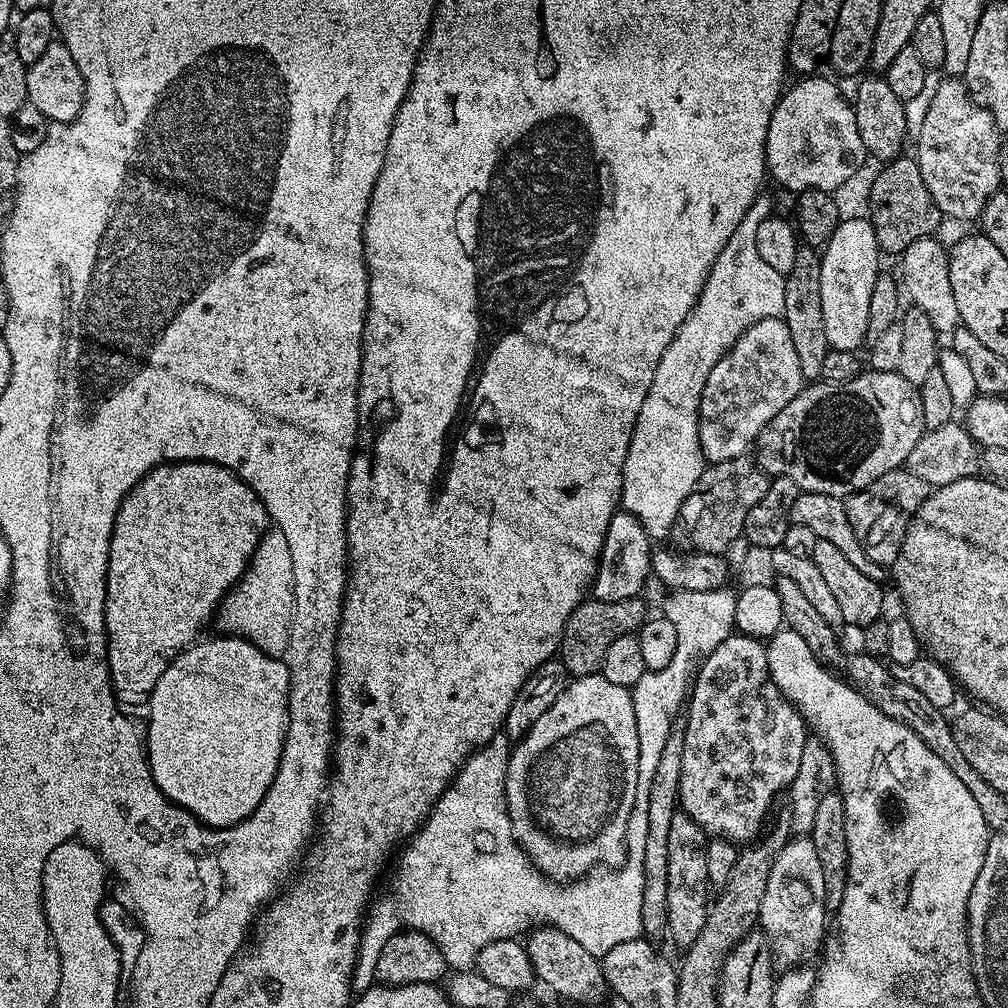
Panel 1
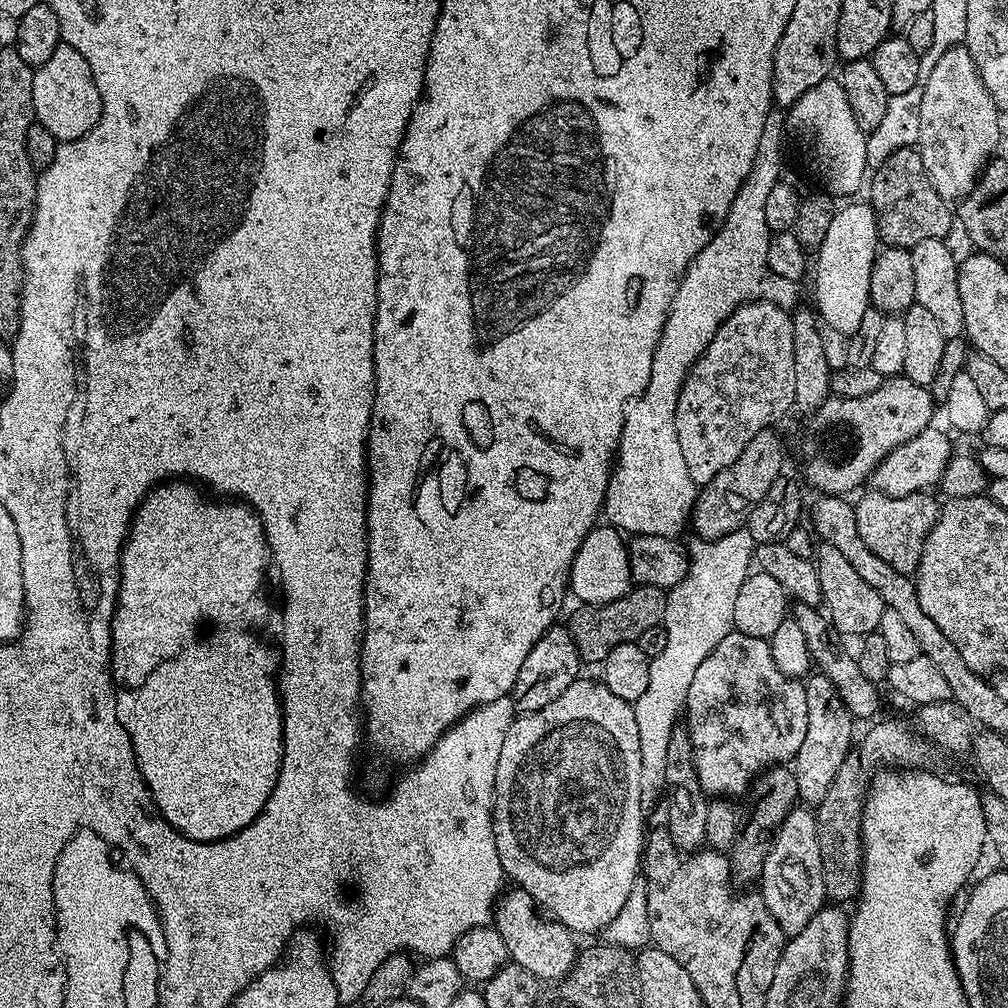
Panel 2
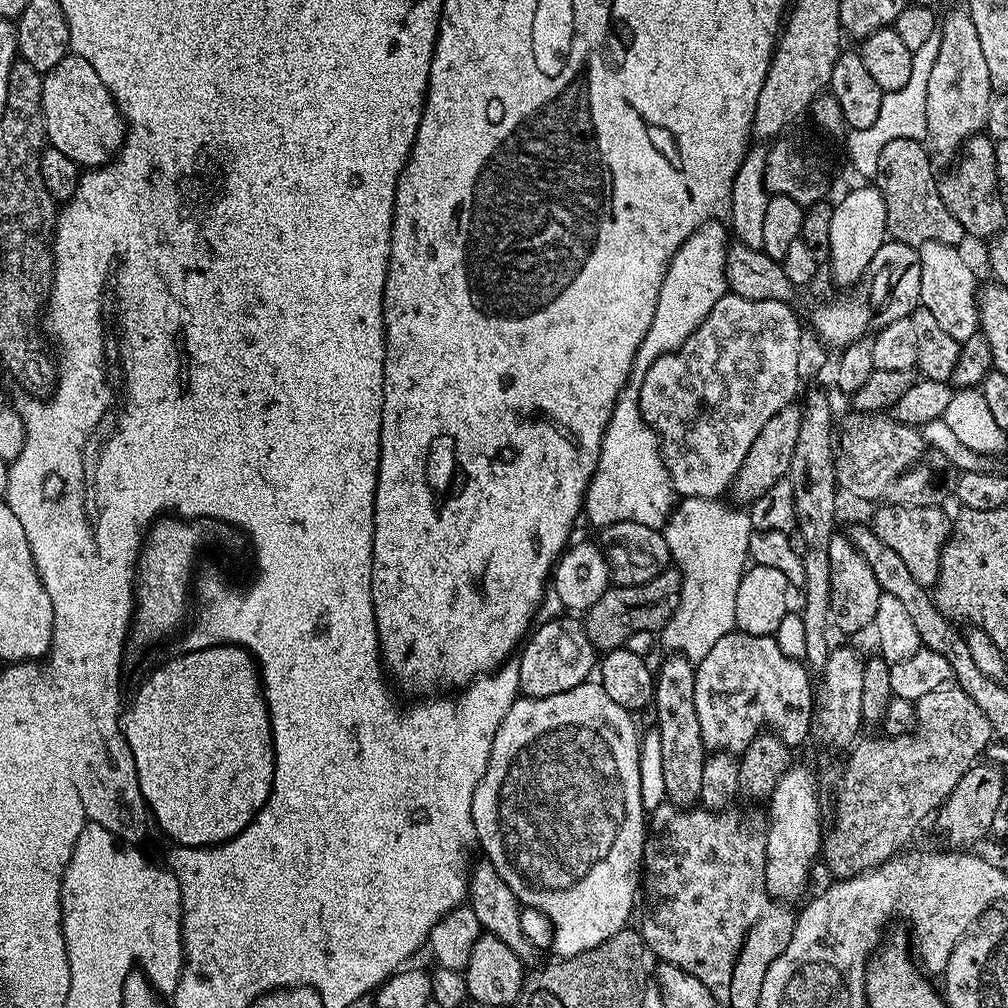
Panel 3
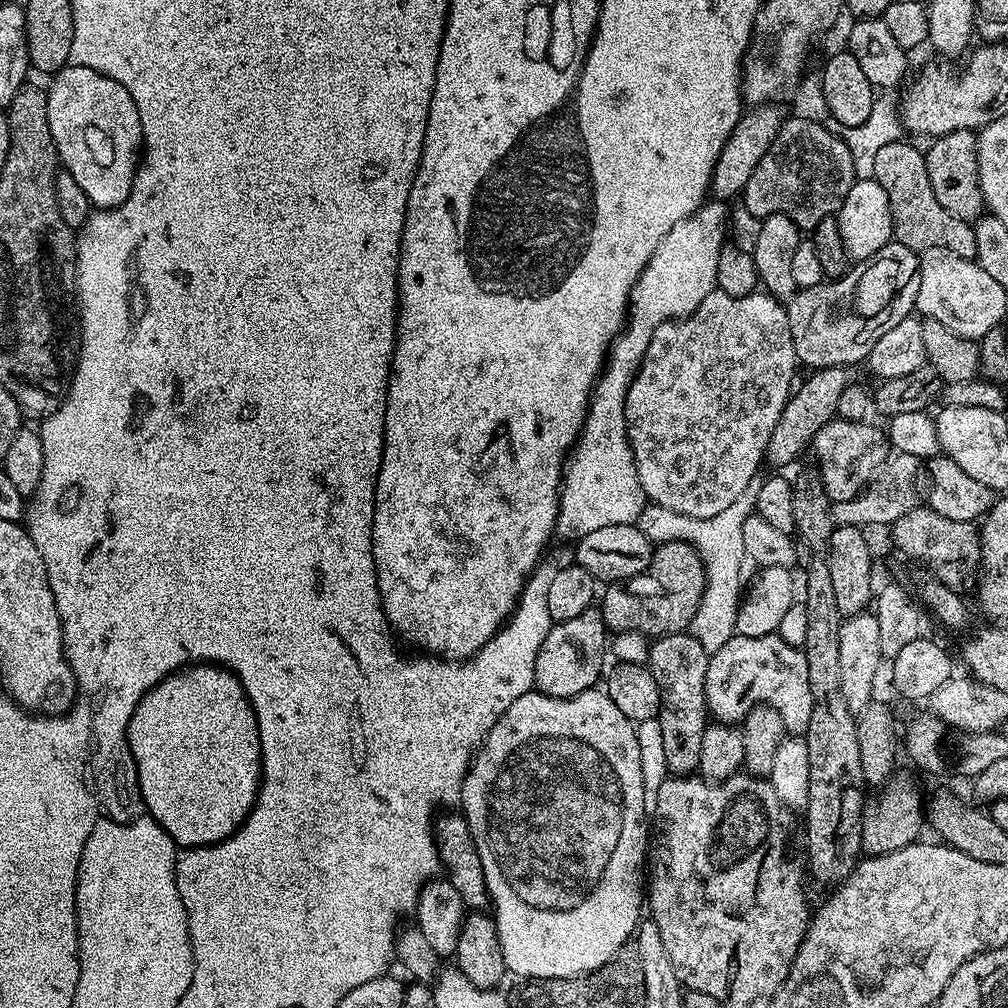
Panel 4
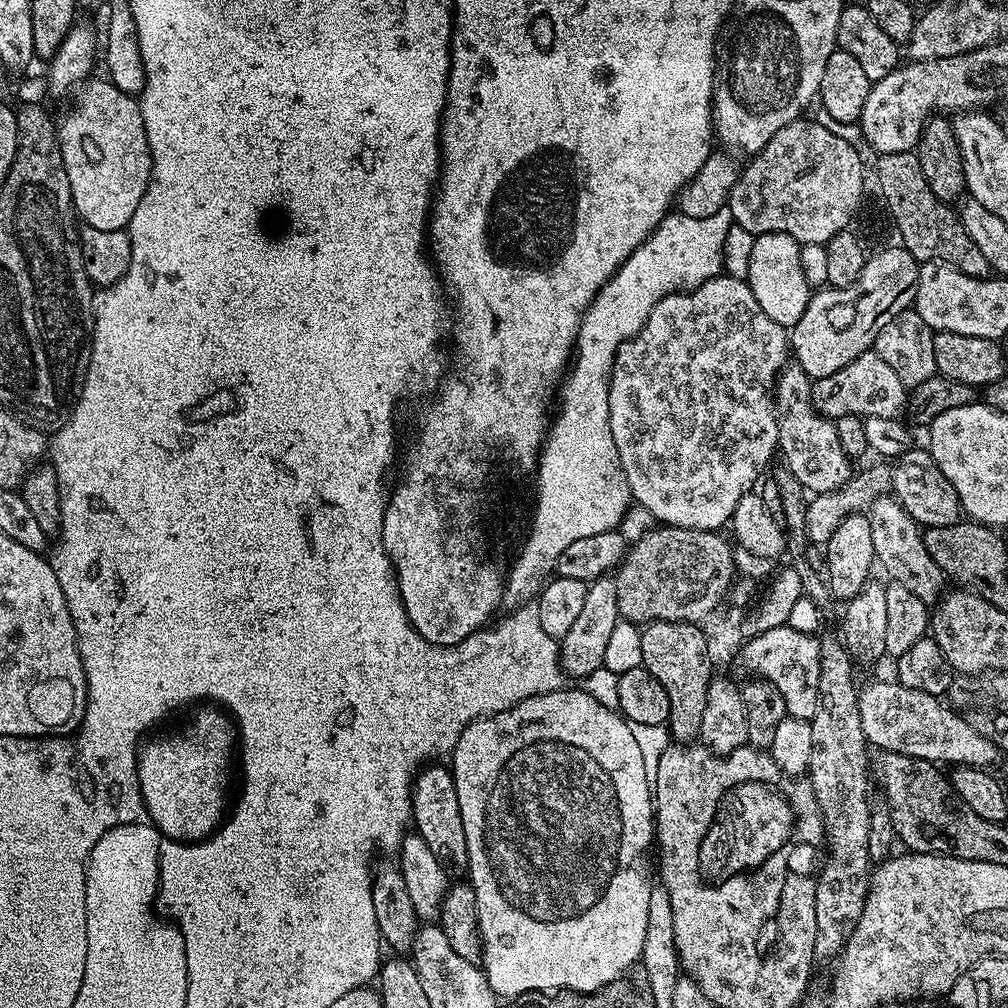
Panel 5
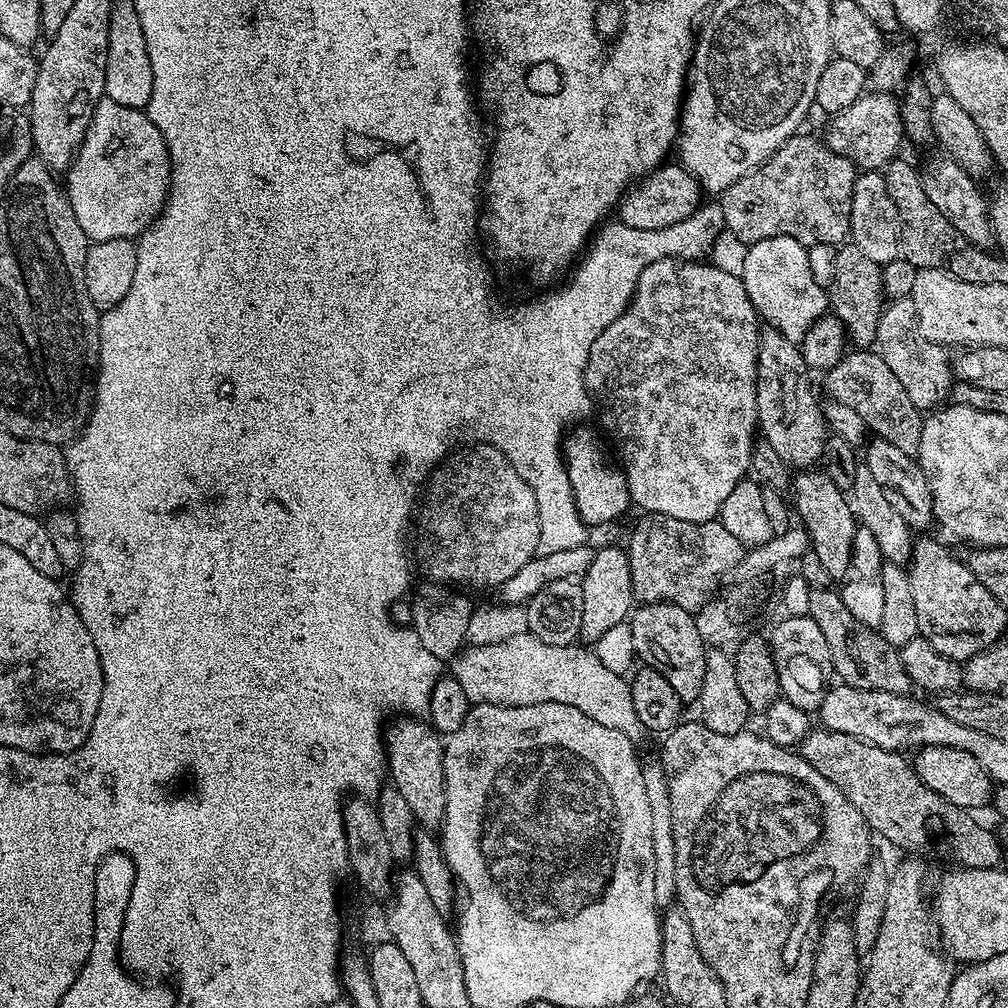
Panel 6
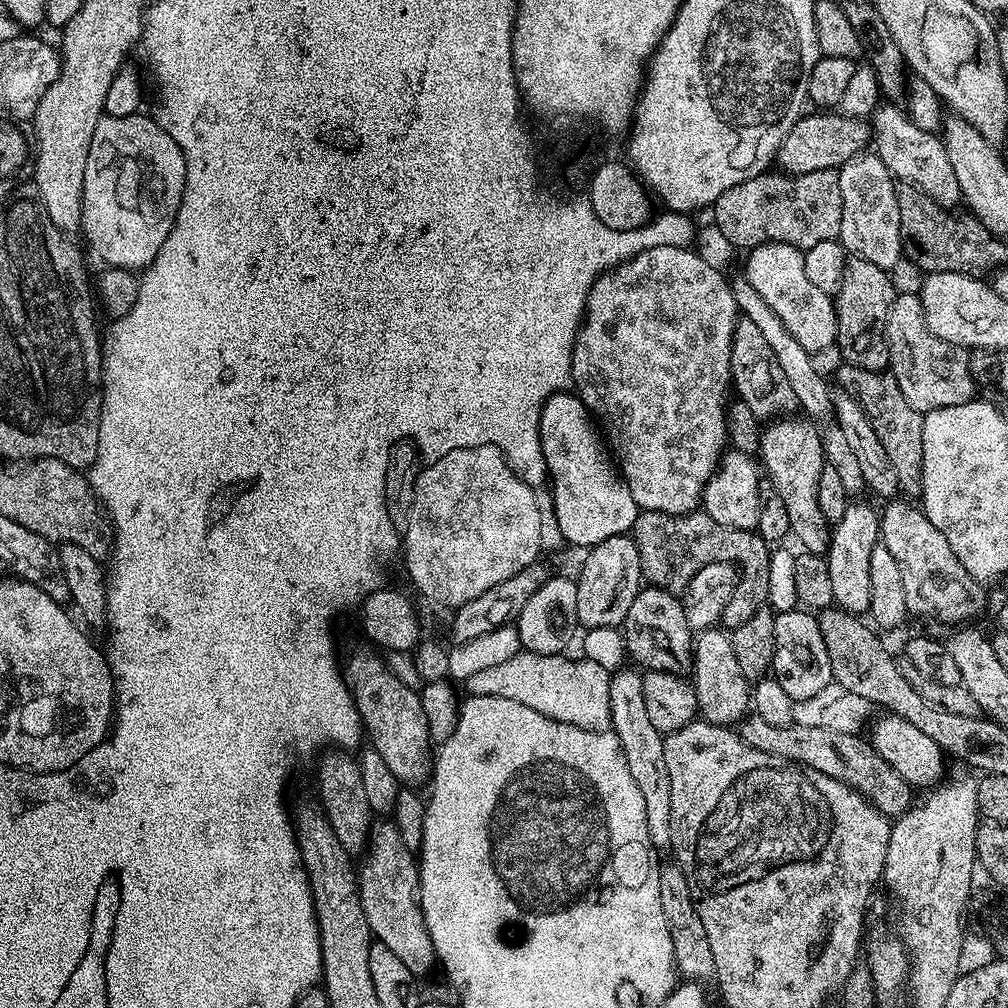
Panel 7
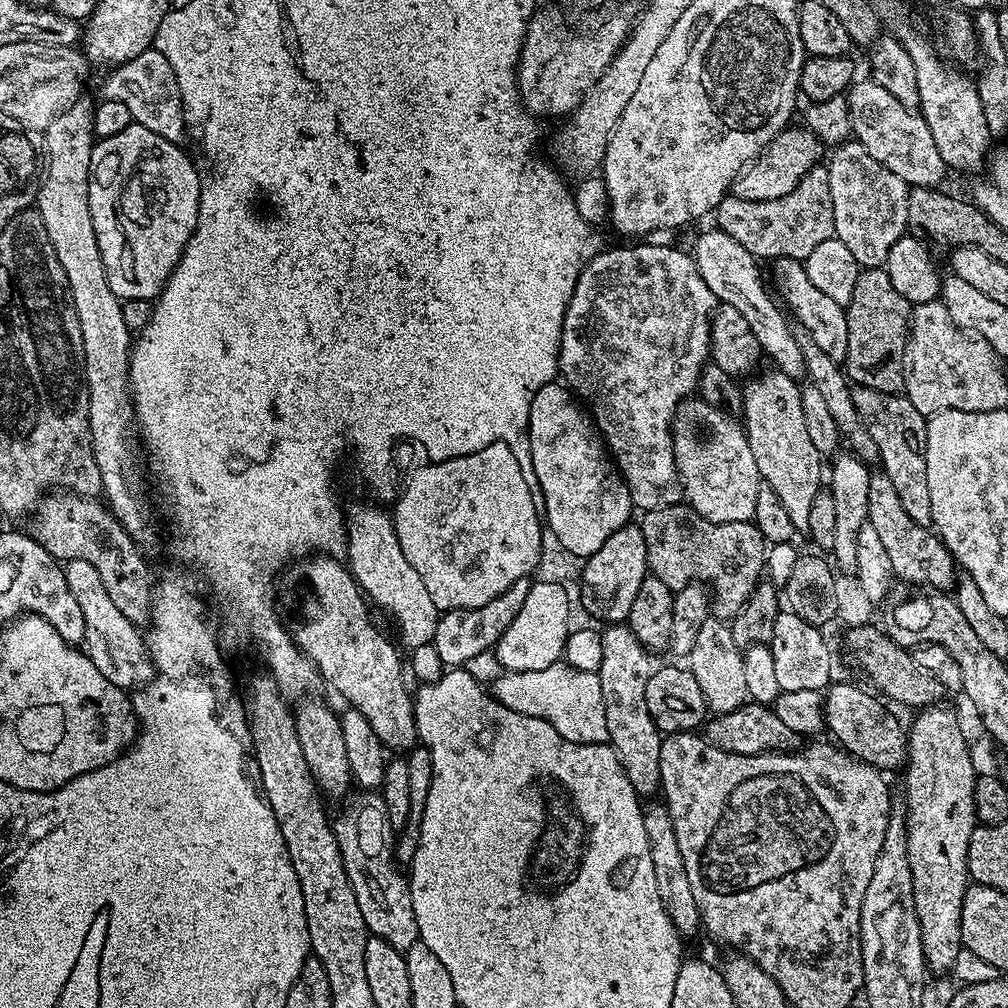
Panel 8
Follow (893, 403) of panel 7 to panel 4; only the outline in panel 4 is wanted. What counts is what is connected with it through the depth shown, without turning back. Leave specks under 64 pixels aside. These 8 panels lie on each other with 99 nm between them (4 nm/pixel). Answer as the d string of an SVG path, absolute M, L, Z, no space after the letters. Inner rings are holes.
M847 367L817 368L808 374L812 376L799 381L778 418L778 426L774 426L774 434L770 434L766 460L769 465L772 463L776 467L773 469L784 470L787 464L794 463L803 452L807 453L816 432L831 420L837 419L838 400L842 398L842 390L846 390L850 383L848 373Z

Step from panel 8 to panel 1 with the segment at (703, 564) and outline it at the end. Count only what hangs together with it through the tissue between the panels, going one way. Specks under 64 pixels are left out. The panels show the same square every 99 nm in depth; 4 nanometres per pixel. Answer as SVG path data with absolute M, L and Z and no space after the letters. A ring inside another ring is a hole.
M631 596L622 602L602 602L595 598L585 599L570 614L560 635L558 659L564 664L569 677L595 676L602 666L602 658L606 658L606 649L614 643L614 638L622 638L639 633L646 623L644 604L640 596Z

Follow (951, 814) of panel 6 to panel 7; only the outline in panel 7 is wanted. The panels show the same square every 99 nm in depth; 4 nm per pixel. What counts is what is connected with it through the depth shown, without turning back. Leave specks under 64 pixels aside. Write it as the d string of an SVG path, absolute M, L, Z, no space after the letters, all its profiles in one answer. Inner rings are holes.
M754 714L740 721L738 735L754 750L762 750L762 754L774 754L774 758L789 760L795 764L804 764L810 770L818 770L818 774L826 774L838 782L861 792L877 810L889 818L901 816L914 803L914 789L906 783L885 760L875 752L863 735L851 732L842 734L834 730L821 730L815 726L770 726L770 722L762 722Z

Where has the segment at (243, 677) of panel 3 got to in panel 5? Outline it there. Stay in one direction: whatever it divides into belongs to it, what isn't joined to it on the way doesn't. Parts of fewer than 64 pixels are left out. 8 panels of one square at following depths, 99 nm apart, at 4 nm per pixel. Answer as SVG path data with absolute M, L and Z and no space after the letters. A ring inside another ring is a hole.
M216 706L196 710L181 732L149 739L136 757L143 807L152 815L151 823L172 842L199 842L211 836L225 819L224 807L230 804L228 779L232 772L234 776L238 733L227 711Z

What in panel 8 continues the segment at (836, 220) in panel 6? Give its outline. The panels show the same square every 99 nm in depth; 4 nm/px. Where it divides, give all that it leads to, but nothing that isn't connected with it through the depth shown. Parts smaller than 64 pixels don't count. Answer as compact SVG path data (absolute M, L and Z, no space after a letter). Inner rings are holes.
M815 166L801 178L786 198L743 200L733 194L724 197L714 213L715 227L734 238L761 261L778 258L803 261L822 242L835 237L834 202L830 196L828 169Z

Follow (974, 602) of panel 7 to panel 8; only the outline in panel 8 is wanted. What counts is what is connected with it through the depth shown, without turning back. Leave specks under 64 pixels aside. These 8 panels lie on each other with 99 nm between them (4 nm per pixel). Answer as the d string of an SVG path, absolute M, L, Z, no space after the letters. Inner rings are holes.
M882 470L872 472L870 478L870 502L868 503L868 523L874 526L880 541L890 557L892 575L897 581L917 586L927 586L938 592L948 592L956 583L958 565L952 559L943 540L931 527L916 524L906 510L902 510L902 502L890 478Z

